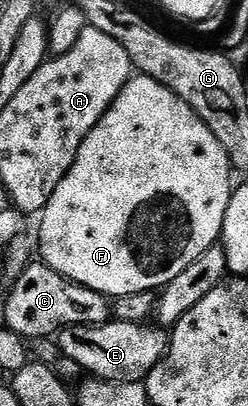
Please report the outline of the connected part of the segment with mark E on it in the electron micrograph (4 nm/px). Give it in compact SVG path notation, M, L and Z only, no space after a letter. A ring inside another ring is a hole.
M113 319L102 325L68 325L58 330L56 340L60 351L81 367L83 374L99 381L140 381L160 363L170 345L167 330L153 324L124 323Z

